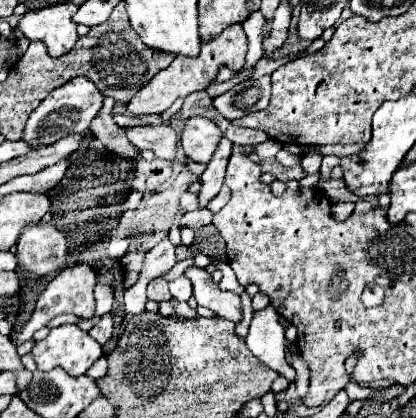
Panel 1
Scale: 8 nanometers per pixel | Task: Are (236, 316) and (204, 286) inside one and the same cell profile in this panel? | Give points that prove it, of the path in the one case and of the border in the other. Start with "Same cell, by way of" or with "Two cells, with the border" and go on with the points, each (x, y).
Same cell, by way of (218, 298)

